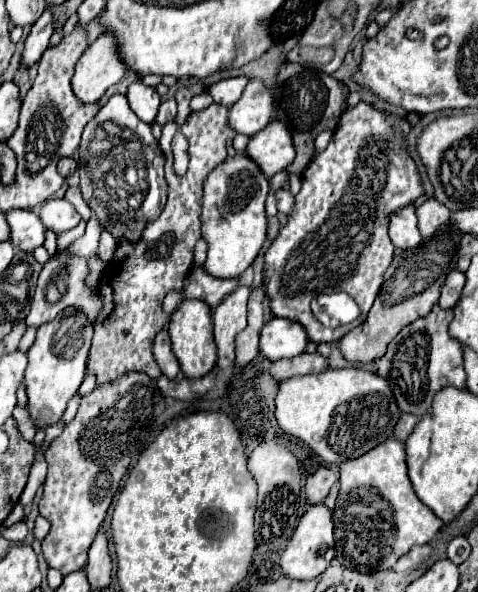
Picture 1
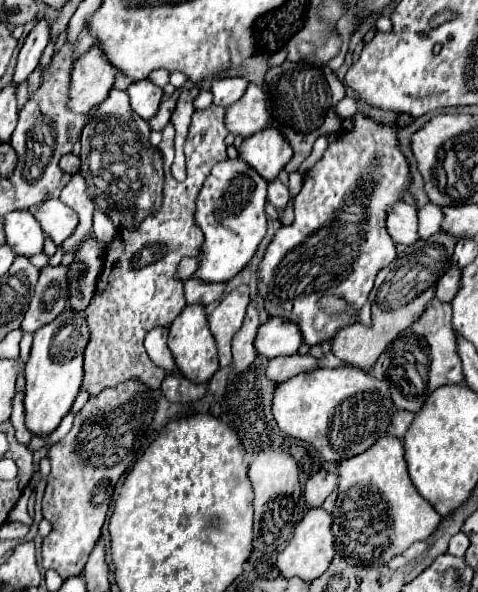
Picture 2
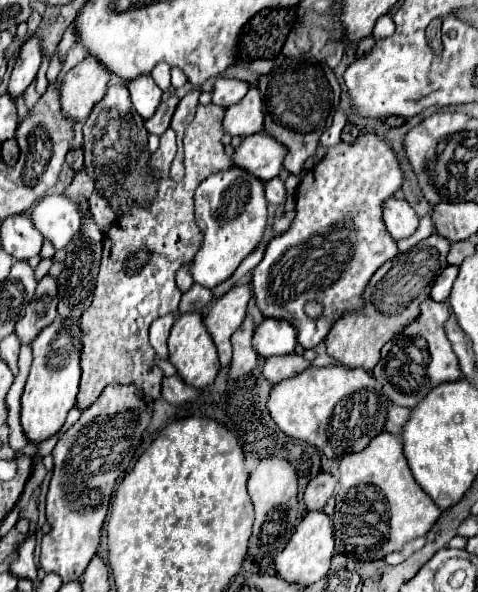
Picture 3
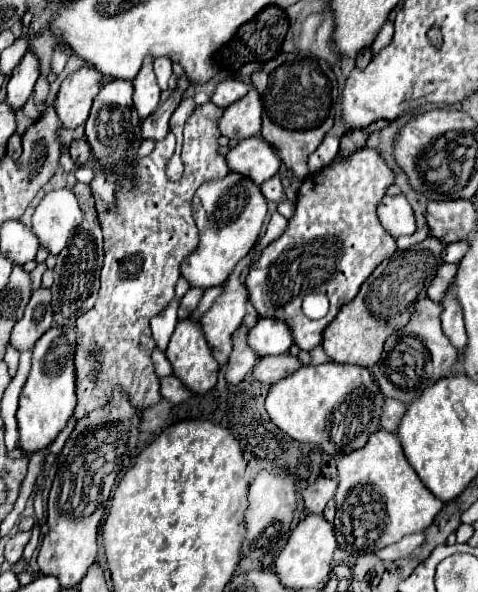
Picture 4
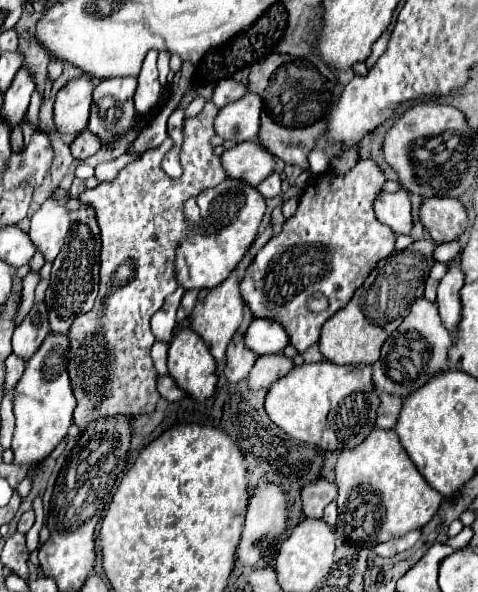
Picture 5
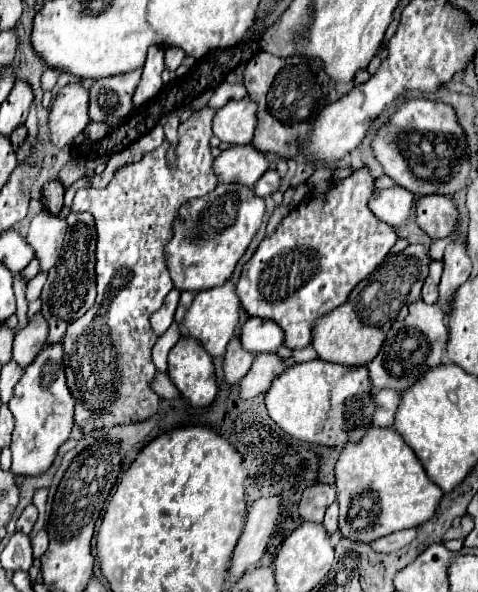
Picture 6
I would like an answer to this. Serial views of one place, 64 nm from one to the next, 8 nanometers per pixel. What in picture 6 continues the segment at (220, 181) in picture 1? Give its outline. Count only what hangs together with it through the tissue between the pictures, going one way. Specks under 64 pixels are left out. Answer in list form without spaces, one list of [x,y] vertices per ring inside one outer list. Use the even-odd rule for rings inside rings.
[[[220,182],[212,192],[202,198],[190,200],[190,220],[176,226],[176,232],[168,244],[168,270],[178,290],[210,290],[224,284],[248,244],[256,236],[264,216],[264,200],[256,192],[242,184]]]

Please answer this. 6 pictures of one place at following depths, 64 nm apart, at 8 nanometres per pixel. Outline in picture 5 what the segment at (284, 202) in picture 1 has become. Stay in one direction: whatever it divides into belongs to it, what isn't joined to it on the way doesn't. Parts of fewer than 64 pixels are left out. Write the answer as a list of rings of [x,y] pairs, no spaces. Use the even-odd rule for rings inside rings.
[[[274,172],[274,174],[270,174],[264,182],[260,182],[260,186],[258,186],[258,192],[264,196],[264,198],[276,198],[276,196],[280,196],[280,176]]]

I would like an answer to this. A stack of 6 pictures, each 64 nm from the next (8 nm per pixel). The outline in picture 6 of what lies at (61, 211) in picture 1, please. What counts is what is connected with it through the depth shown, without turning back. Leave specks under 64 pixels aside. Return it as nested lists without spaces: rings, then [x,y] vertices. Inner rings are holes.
[[[46,208],[32,218],[26,240],[40,258],[40,270],[48,272],[56,264],[64,244],[66,228],[66,218],[62,218],[60,214],[50,214]]]

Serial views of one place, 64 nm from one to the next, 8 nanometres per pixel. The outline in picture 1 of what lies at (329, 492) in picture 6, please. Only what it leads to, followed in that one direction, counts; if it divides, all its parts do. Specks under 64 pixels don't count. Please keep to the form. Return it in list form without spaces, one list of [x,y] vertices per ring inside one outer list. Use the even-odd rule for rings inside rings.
[[[320,468],[316,474],[308,476],[306,480],[306,498],[310,504],[318,504],[322,502],[330,488],[334,486],[334,482],[338,480],[338,472],[334,468]]]

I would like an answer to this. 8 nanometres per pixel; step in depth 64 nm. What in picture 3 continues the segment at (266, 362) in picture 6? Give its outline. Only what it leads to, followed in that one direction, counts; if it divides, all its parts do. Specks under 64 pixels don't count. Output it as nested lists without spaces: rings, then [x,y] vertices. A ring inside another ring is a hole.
[[[286,354],[286,356],[272,356],[266,358],[266,364],[262,368],[262,376],[272,382],[278,384],[286,378],[292,378],[296,374],[300,374],[302,370],[306,370],[310,366],[310,362],[304,356],[298,354]]]

